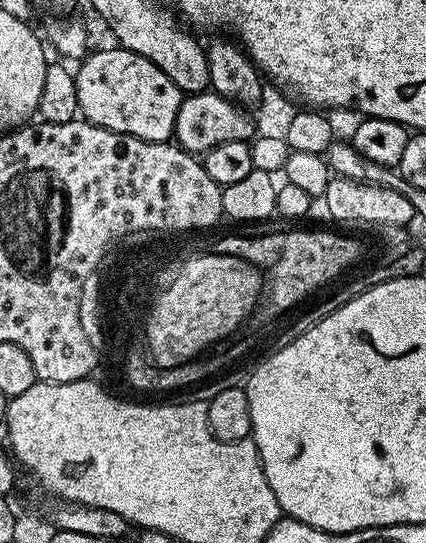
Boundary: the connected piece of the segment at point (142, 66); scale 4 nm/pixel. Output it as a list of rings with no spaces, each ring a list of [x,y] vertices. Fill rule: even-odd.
[[[92,49],[74,71],[79,113],[88,122],[118,134],[132,134],[146,142],[171,142],[177,112],[185,97],[182,90],[145,56],[131,50]]]

